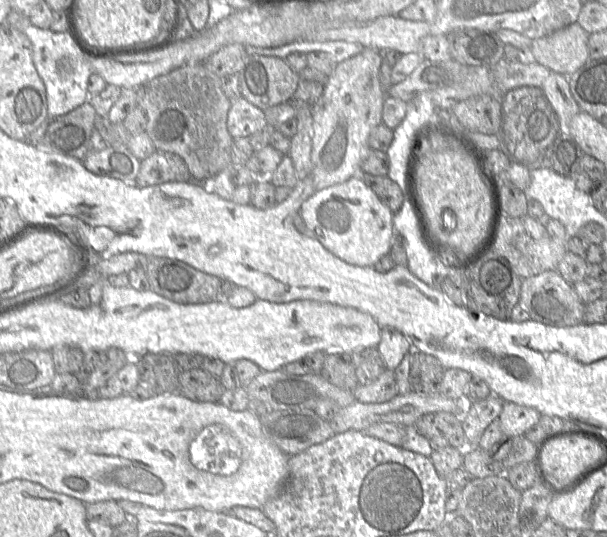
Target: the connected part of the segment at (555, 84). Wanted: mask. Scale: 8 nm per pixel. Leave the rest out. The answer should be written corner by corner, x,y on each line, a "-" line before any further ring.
550,72
541,88
550,101
563,126
567,126
571,118
581,111
571,94
567,76

